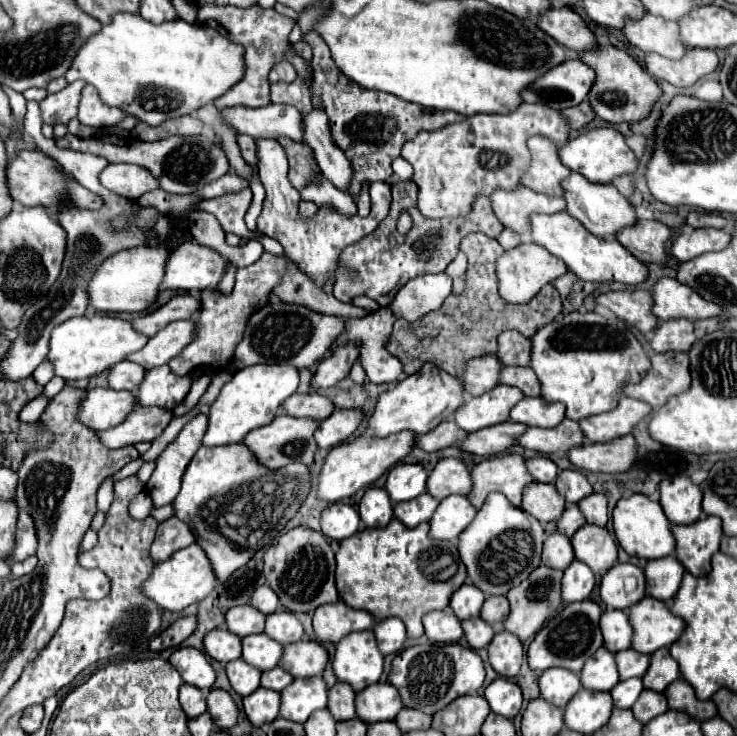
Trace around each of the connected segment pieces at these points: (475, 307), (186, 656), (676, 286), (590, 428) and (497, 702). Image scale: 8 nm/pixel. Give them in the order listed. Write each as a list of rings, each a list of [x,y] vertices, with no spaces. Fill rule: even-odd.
[[[473,233],[461,241],[465,253],[469,257],[469,267],[465,273],[465,289],[463,293],[451,293],[445,303],[429,311],[417,321],[397,319],[393,331],[387,341],[387,351],[397,355],[403,363],[403,371],[407,375],[417,373],[425,363],[437,365],[441,371],[461,377],[463,365],[467,359],[491,355],[497,351],[497,337],[507,331],[515,329],[525,337],[531,337],[541,325],[551,323],[561,313],[561,299],[555,287],[543,287],[529,303],[527,303],[527,331],[525,331],[525,311],[523,305],[513,305],[501,299],[497,293],[497,277],[495,277],[495,259],[505,251],[495,239]]]
[[[179,647],[171,657],[171,665],[179,671],[185,683],[197,685],[199,689],[211,689],[215,683],[215,669],[209,657],[195,647]]]
[[[661,277],[651,289],[653,297],[653,315],[659,321],[667,319],[689,319],[689,321],[699,321],[699,319],[709,319],[717,317],[721,313],[719,305],[701,299],[691,287],[685,287],[677,279],[671,277]]]
[[[621,397],[617,407],[607,413],[579,419],[581,431],[589,441],[609,441],[633,431],[633,427],[651,413],[651,407],[643,401]]]
[[[497,677],[487,689],[485,699],[491,705],[491,711],[497,715],[503,715],[507,719],[513,719],[521,711],[521,689],[517,683]]]

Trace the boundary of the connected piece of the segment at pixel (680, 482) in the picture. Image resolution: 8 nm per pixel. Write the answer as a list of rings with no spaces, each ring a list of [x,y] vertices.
[[[677,475],[673,479],[661,481],[659,491],[661,507],[671,523],[685,525],[695,523],[699,519],[703,491],[687,475]]]

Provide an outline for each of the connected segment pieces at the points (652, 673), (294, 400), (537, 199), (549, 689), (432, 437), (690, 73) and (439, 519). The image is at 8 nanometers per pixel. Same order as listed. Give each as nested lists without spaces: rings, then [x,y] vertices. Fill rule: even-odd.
[[[659,649],[651,655],[651,665],[643,675],[643,683],[651,691],[663,691],[679,677],[679,665],[669,655],[669,649]]]
[[[295,393],[281,405],[287,415],[323,421],[333,413],[333,403],[319,393]]]
[[[517,185],[513,191],[497,189],[491,195],[491,207],[505,227],[525,235],[529,231],[531,213],[559,213],[565,209],[565,199],[537,193],[525,185]]]
[[[547,669],[539,677],[539,687],[543,699],[547,699],[559,709],[565,709],[569,699],[581,689],[581,681],[577,673],[565,669]]]
[[[443,421],[441,425],[437,425],[435,429],[431,429],[429,433],[425,435],[417,435],[415,437],[415,447],[427,451],[427,453],[433,453],[433,451],[439,451],[439,449],[445,449],[445,447],[451,447],[455,445],[457,441],[461,441],[467,433],[461,431],[453,421]]]
[[[695,47],[695,49],[687,49],[685,57],[679,61],[665,59],[657,53],[647,53],[643,59],[643,65],[651,75],[655,75],[663,81],[669,81],[677,87],[689,87],[695,81],[699,81],[701,77],[715,71],[719,65],[719,59],[713,49]]]
[[[449,495],[445,501],[439,503],[437,511],[433,513],[429,525],[429,537],[433,539],[455,539],[461,535],[463,529],[473,521],[477,509],[469,503],[463,495]]]

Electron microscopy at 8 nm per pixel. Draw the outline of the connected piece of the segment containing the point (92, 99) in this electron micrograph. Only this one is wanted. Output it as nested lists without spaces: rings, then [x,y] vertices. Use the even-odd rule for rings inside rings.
[[[85,85],[81,91],[81,99],[79,99],[77,119],[81,125],[105,129],[109,125],[117,125],[123,119],[123,111],[117,107],[107,107],[105,103],[101,103],[93,85]]]

